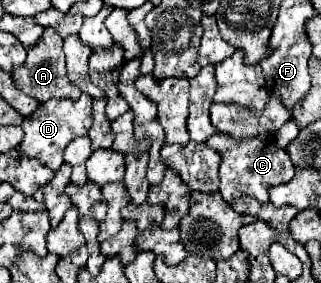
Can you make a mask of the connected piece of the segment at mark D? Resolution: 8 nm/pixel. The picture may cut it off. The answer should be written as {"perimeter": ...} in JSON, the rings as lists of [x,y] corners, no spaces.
{"perimeter":[[[82,94],[76,102],[72,102],[72,100],[48,100],[44,104],[40,104],[36,108],[36,112],[30,114],[28,118],[24,118],[24,122],[22,122],[24,138],[18,146],[20,154],[44,162],[54,172],[60,170],[60,166],[64,162],[62,158],[64,158],[66,146],[74,138],[88,134],[90,124],[92,124],[90,110],[92,110],[92,98],[88,98],[86,94]]]}

